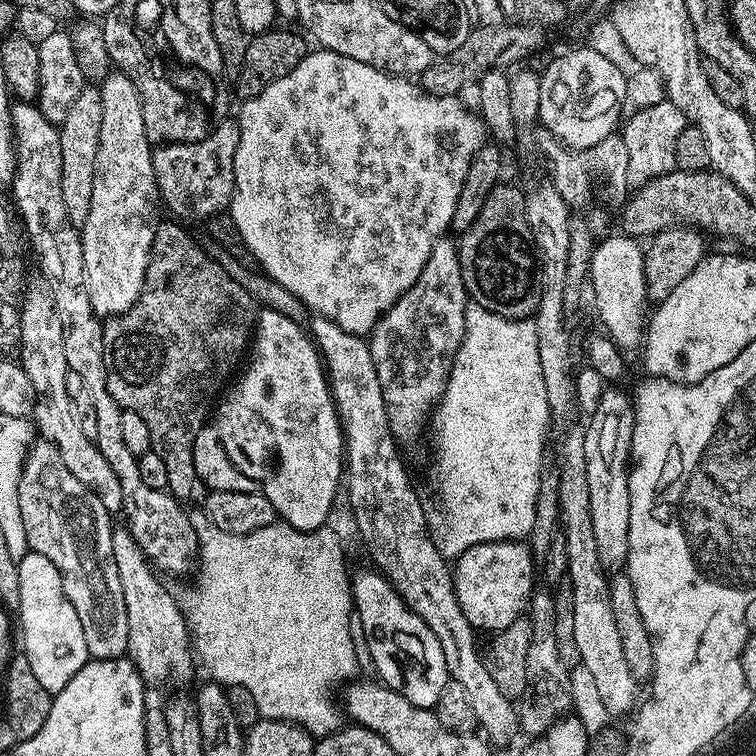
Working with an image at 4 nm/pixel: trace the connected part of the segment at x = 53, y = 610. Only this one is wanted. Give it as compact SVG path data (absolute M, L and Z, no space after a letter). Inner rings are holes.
M28 550L18 562L17 574L18 593L21 595L18 617L24 631L22 655L26 662L30 662L40 685L46 686L50 693L61 692L66 682L70 682L70 678L74 678L74 674L78 674L90 659L86 634L82 634L82 621L66 596L59 568L45 555Z

